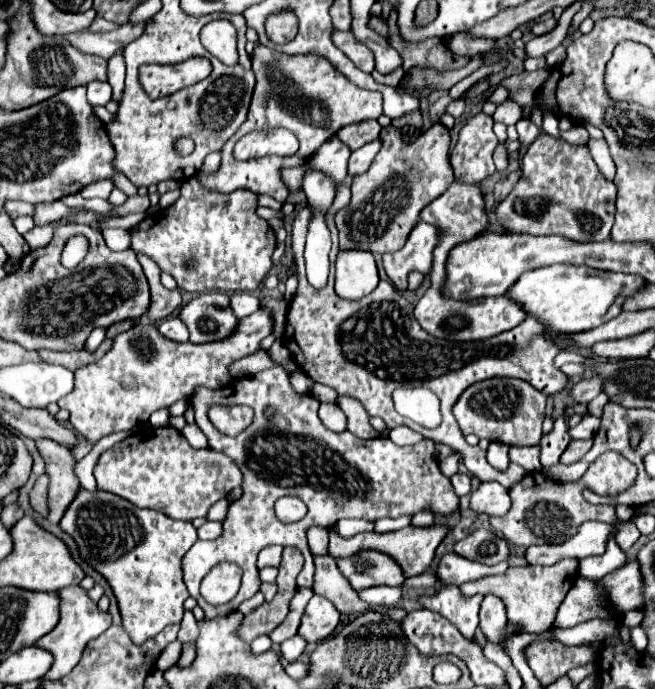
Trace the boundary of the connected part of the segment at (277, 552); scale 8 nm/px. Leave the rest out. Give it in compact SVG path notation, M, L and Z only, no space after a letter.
M267 546L267 548L259 554L257 566L259 566L259 568L265 568L265 566L279 566L281 554L283 554L283 546Z

